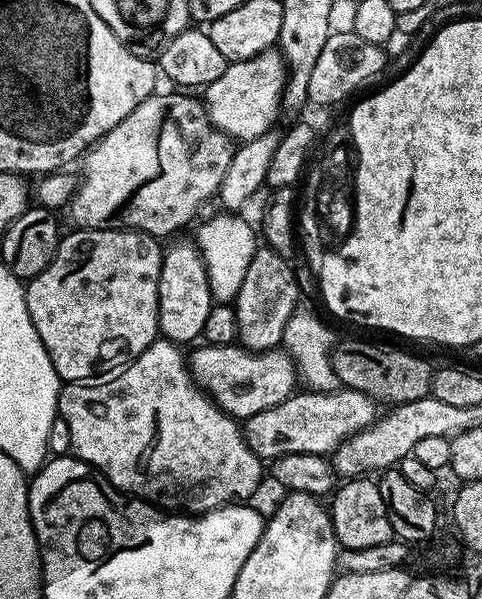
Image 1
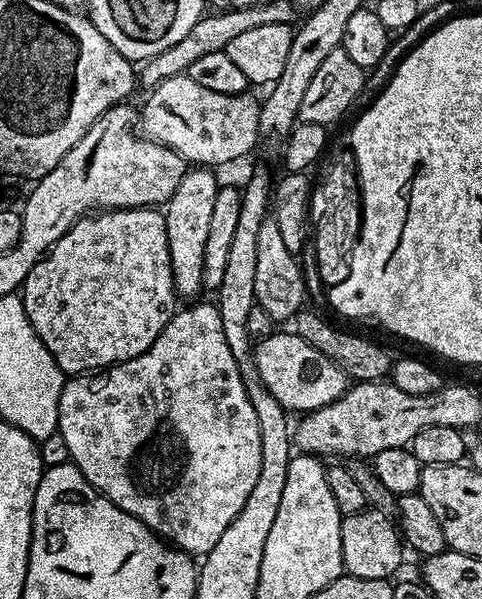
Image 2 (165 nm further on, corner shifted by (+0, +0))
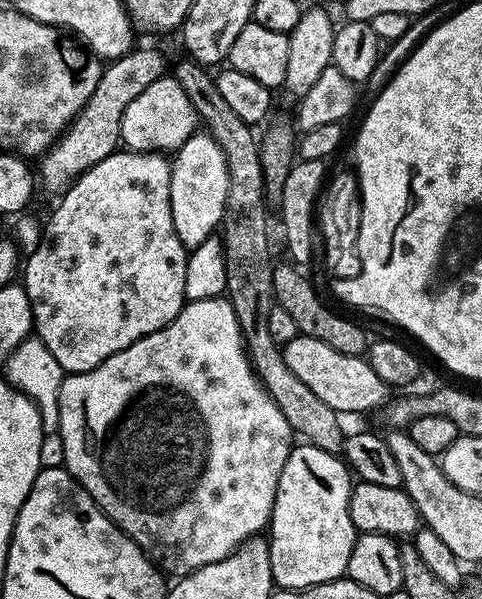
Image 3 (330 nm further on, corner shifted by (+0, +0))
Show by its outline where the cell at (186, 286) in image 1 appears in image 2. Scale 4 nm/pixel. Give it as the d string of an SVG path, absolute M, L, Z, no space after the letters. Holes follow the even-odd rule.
M196 166L191 170L185 171L182 182L178 182L178 190L174 190L174 194L168 200L166 207L163 209L164 221L166 222L166 238L168 239L168 245L170 246L170 266L172 267L172 277L174 278L174 286L176 287L177 297L184 298L184 296L192 296L188 298L196 298L199 292L205 291L204 283L202 282L202 260L206 258L206 238L210 231L210 217L214 211L214 198L216 197L216 189L218 187L218 181L216 181L215 171L209 170L204 166Z

